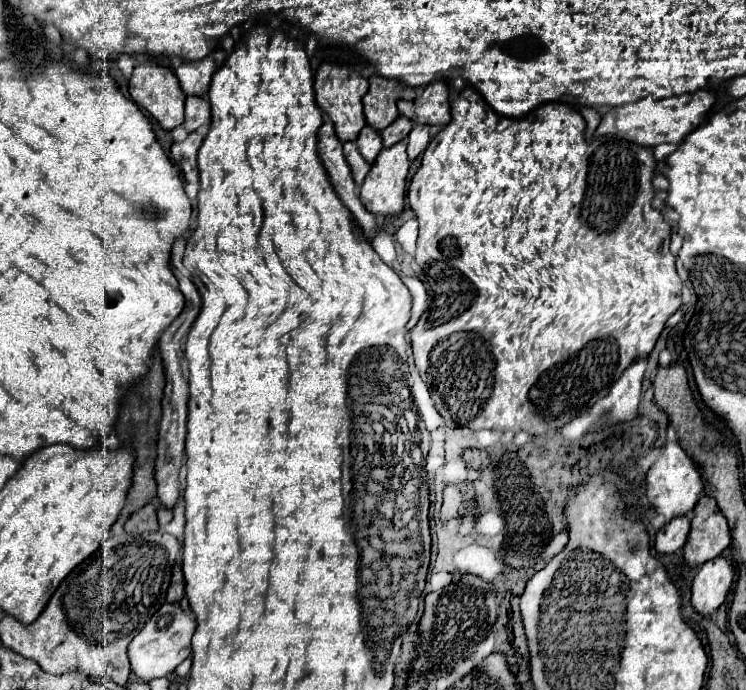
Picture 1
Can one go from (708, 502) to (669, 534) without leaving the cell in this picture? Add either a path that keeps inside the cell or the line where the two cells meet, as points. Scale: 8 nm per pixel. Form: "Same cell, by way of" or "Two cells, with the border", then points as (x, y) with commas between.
Two cells, with the border (682, 549), (686, 544), (688, 535), (690, 534), (690, 515)

